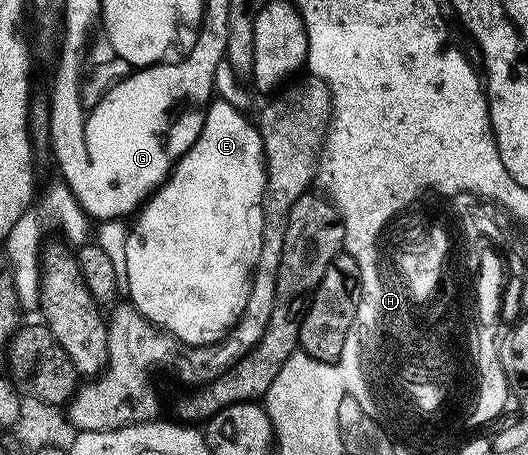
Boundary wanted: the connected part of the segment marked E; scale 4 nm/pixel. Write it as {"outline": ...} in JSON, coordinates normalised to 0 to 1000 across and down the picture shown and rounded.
{"outline":[[[411,220],[398,231],[388,253],[388,279],[371,312],[358,323],[348,343],[330,363],[318,400],[265,455],[256,486],[244,508],[237,545],[237,604],[233,620],[244,626],[244,655],[250,679],[258,681],[280,714],[311,730],[322,745],[345,752],[350,765],[403,765],[409,752],[436,741],[441,723],[462,701],[468,659],[475,659],[479,604],[494,582],[494,556],[502,543],[502,420],[509,413],[509,376],[502,369],[502,327],[494,288],[485,275],[470,268],[466,253],[438,229]]]}

